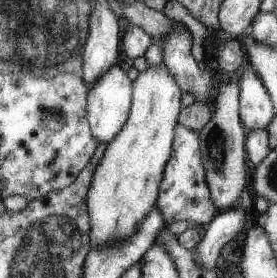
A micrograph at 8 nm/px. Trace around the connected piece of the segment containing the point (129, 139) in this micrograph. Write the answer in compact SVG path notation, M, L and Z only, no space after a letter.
M149 65L147 70L139 72L133 84L133 104L128 122L116 138L107 144L88 190L92 250L109 248L109 244L131 239L135 232L140 231L145 216L149 216L149 212L156 207L160 184L164 180L164 168L172 156L183 89L165 65L159 68Z

